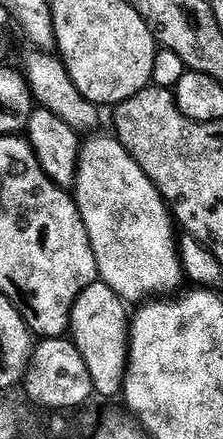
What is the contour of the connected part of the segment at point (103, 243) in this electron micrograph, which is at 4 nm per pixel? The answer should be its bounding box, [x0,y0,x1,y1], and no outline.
[75,134,183,304]

